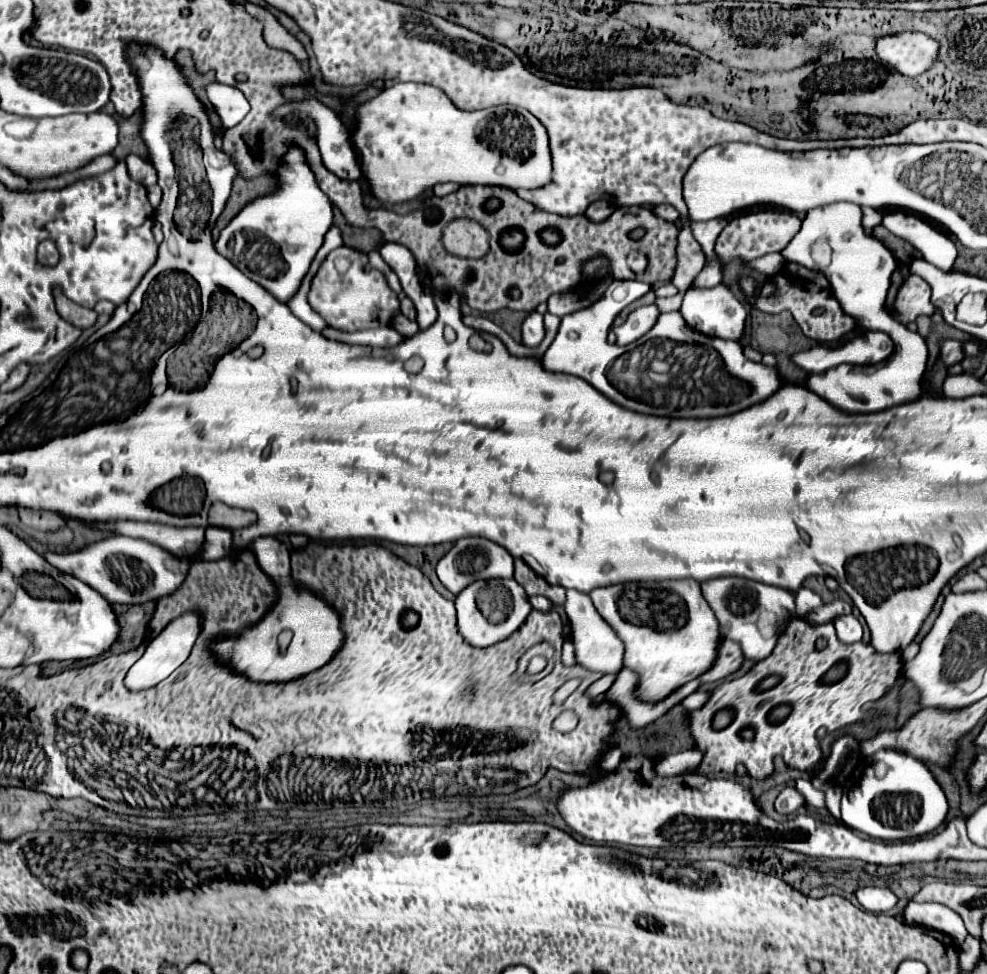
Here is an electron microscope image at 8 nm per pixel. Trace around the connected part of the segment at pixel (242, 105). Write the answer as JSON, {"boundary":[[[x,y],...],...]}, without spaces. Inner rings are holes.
{"boundary":[[[214,82],[208,84],[206,96],[210,104],[214,106],[216,114],[220,116],[224,130],[234,128],[239,122],[242,122],[250,110],[250,104],[244,98],[244,94],[238,88],[232,88],[226,84],[214,84]]]}

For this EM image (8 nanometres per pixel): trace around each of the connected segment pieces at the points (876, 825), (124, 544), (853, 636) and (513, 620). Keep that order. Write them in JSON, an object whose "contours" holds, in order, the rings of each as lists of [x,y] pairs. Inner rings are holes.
{"contours":[[[[882,748],[872,758],[870,764],[864,766],[860,780],[842,790],[842,820],[854,830],[876,838],[876,840],[906,840],[934,832],[948,814],[948,800],[936,776],[928,768],[928,764],[904,750],[898,748]]],[[[128,536],[100,540],[74,554],[46,554],[46,560],[60,572],[92,586],[112,604],[144,604],[170,596],[172,592],[176,592],[176,588],[180,588],[190,568],[190,560],[176,560],[168,550],[148,540],[136,540]],[[174,560],[178,570],[168,568],[168,562],[174,564]]],[[[852,614],[838,616],[834,620],[834,628],[836,628],[838,638],[844,644],[854,644],[854,642],[860,642],[860,638],[862,638],[862,626],[860,626],[860,622]]],[[[476,580],[466,586],[454,600],[458,612],[458,628],[464,640],[472,646],[484,648],[508,638],[530,614],[532,606],[524,588],[516,580]]]]}

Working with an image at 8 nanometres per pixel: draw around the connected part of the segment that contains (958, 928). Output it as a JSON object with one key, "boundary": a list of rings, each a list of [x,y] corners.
{"boundary":[[[910,900],[904,910],[904,922],[908,926],[916,924],[916,926],[924,926],[924,928],[948,934],[954,940],[954,944],[958,944],[958,946],[968,936],[962,918],[954,910],[946,908],[944,904],[934,904],[934,902],[922,904],[922,902]]]}

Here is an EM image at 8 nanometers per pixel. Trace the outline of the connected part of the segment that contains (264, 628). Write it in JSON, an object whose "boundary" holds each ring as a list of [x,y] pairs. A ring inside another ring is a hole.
{"boundary":[[[270,536],[258,538],[252,548],[256,552],[260,568],[264,568],[264,572],[274,578],[280,590],[280,600],[276,608],[272,608],[268,616],[260,620],[260,624],[244,630],[236,638],[220,640],[216,644],[216,656],[222,662],[232,664],[236,672],[246,674],[250,676],[250,680],[256,680],[256,682],[286,682],[286,680],[306,676],[308,672],[322,668],[340,650],[344,642],[344,634],[340,630],[340,618],[322,598],[316,598],[314,594],[306,590],[296,590],[292,586],[294,582],[290,578],[290,552],[280,540]],[[282,630],[292,630],[294,634],[284,654],[280,652],[280,646],[278,646],[278,634]]]}

